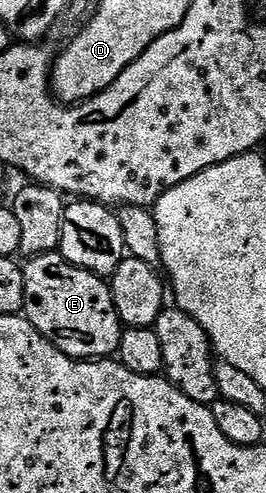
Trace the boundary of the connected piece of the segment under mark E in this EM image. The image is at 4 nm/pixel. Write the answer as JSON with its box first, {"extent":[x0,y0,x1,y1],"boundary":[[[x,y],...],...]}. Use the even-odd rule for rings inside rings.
{"extent":[24,251,123,360],"boundary":[[[60,251],[48,252],[42,256],[34,256],[24,265],[25,270],[25,311],[26,320],[29,320],[35,330],[39,330],[63,354],[75,360],[95,360],[109,358],[116,353],[123,325],[119,314],[115,310],[113,293],[110,285],[94,272],[77,268],[68,264],[61,257]]]}

